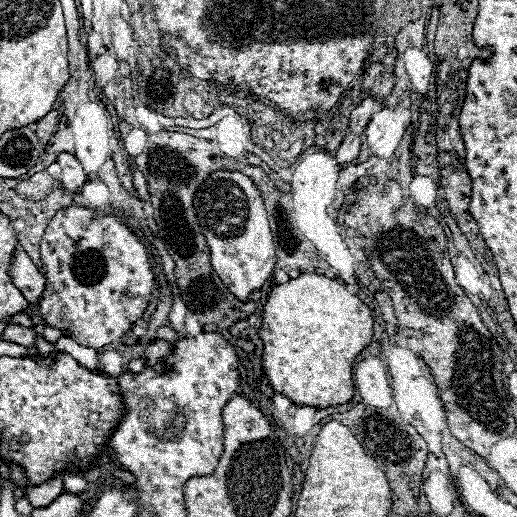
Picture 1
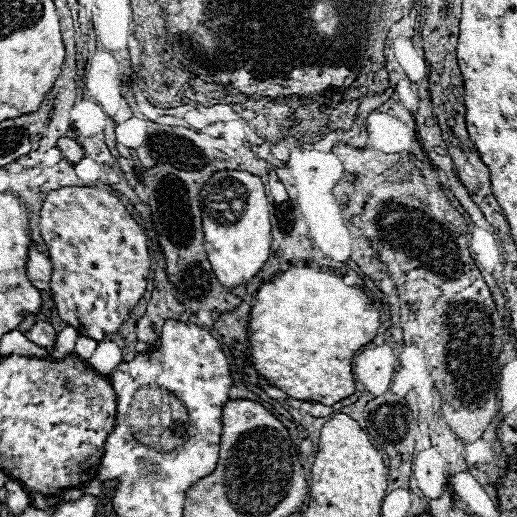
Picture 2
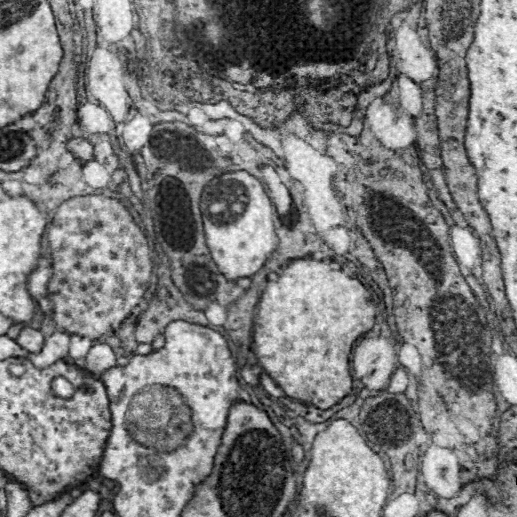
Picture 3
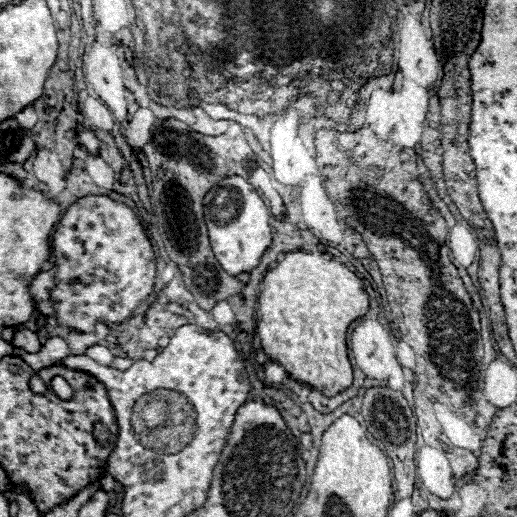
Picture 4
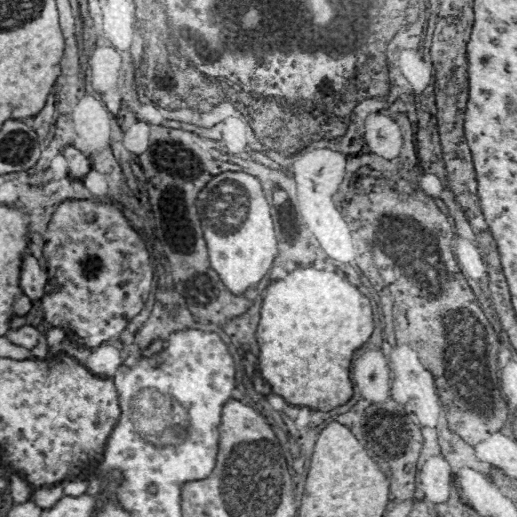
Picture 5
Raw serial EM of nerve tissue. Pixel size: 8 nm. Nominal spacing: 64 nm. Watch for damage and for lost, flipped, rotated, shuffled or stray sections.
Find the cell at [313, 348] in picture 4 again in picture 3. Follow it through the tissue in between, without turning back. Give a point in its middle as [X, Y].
[308, 319]

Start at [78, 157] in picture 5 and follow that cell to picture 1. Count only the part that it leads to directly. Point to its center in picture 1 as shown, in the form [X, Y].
[74, 177]

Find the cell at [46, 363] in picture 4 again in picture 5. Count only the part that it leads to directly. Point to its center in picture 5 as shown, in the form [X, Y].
[54, 340]

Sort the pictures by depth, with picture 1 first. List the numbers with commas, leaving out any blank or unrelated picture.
1, 5, 2, 3, 4

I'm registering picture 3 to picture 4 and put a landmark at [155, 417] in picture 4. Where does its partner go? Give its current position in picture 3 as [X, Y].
[151, 414]

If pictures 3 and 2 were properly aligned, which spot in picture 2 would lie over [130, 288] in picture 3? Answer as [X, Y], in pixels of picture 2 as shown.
[129, 282]

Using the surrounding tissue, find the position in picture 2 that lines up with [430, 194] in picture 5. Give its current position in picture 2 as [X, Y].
[443, 191]

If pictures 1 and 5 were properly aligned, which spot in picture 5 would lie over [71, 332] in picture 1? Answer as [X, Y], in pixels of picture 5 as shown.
[71, 333]

